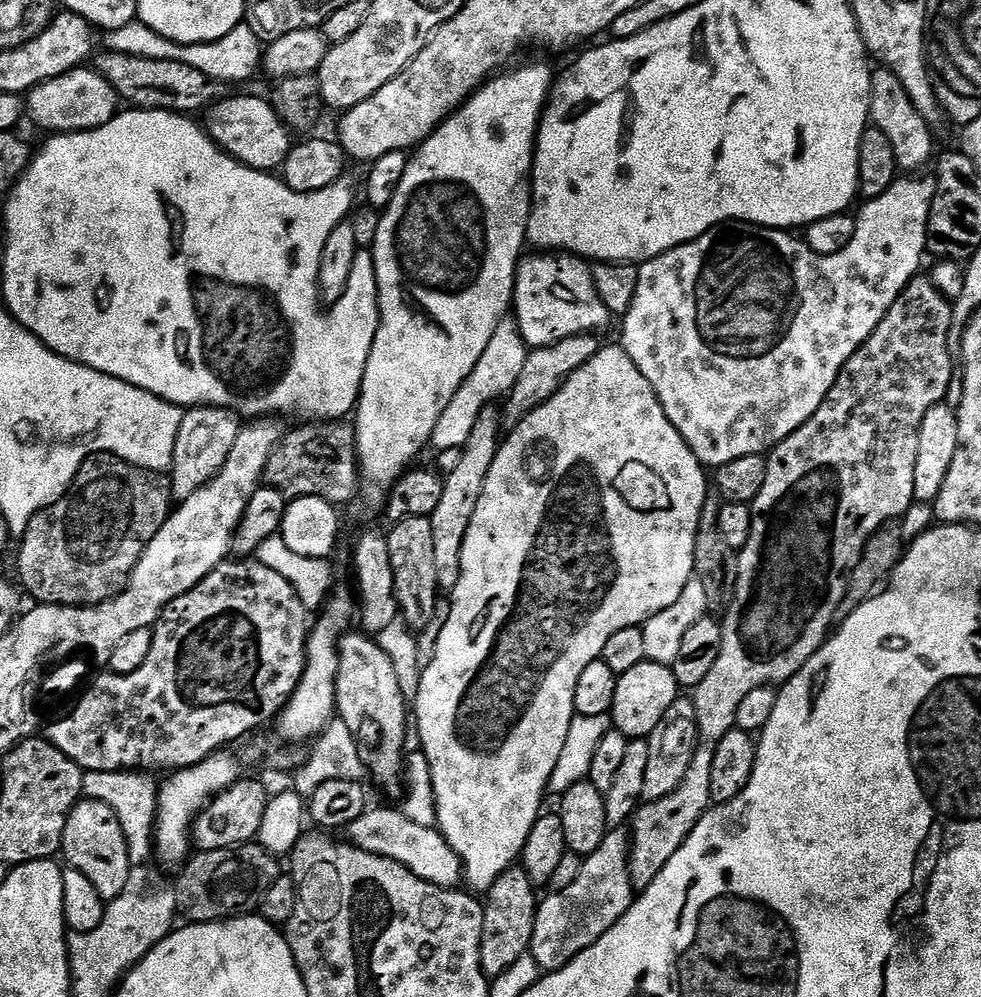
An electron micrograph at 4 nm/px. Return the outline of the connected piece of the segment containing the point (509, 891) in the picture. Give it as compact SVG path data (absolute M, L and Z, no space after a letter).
M520 866L508 868L495 880L494 886L488 888L483 901L482 945L479 946L479 960L485 976L495 978L509 969L518 958L529 955L538 907L536 892L538 892L537 885L530 882L530 878Z

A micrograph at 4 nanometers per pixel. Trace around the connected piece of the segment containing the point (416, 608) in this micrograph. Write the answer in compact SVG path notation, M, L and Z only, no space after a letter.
M406 518L391 525L387 538L390 566L394 566L398 616L412 632L419 634L430 623L440 592L438 572L434 570L434 530L430 530L429 518Z

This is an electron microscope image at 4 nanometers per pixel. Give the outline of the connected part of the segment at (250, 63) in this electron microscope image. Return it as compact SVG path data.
M137 18L122 26L122 30L107 33L106 40L107 51L154 60L182 62L186 66L194 66L194 70L202 70L202 74L212 80L223 80L229 86L250 79L262 66L262 42L256 37L254 30L250 30L247 22L234 26L234 30L226 34L226 38L218 38L209 44L176 44L173 40L162 38Z

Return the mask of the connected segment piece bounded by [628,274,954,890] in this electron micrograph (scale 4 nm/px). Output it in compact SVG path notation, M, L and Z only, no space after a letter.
M924 274L916 275L902 290L902 294L898 294L894 306L890 306L890 310L886 310L886 314L882 318L882 322L878 322L874 334L870 334L870 338L866 338L864 345L846 361L844 369L840 371L838 378L834 382L834 386L826 394L822 406L818 406L818 410L814 410L812 417L802 426L798 426L798 430L794 430L794 434L787 436L782 443L776 445L775 448L767 453L766 482L762 482L762 490L758 490L758 498L754 498L750 505L752 510L750 538L746 542L746 546L739 549L738 552L740 558L738 562L738 582L733 592L733 600L722 616L721 646L718 650L718 656L714 661L714 666L706 674L706 678L702 679L701 684L694 689L696 721L698 722L700 740L696 744L694 758L690 762L690 770L686 770L686 778L682 778L682 782L678 782L676 789L670 794L666 794L666 798L658 798L657 800L641 803L637 807L636 815L630 821L628 873L632 879L633 889L643 890L648 888L650 882L654 882L654 878L658 878L658 874L662 874L662 866L666 866L666 862L670 862L670 858L674 858L674 854L678 854L682 842L686 842L686 838L692 833L694 826L698 826L698 822L704 817L705 812L708 811L712 804L712 799L710 798L710 769L714 767L714 750L718 750L720 739L735 725L738 702L742 702L742 698L746 698L746 694L750 694L750 690L783 685L785 680L788 680L794 674L798 674L798 670L802 670L804 663L824 645L825 640L830 635L830 629L837 619L836 611L844 600L846 577L858 562L865 542L878 529L891 525L893 522L896 522L899 516L906 515L908 507L914 504L916 500L916 495L914 494L914 462L918 462L918 430L922 426L922 418L926 418L928 411L934 406L945 403L948 387L954 380L954 374L952 374L954 357L947 348L947 335L950 329L952 309L953 305L934 286L931 278Z

